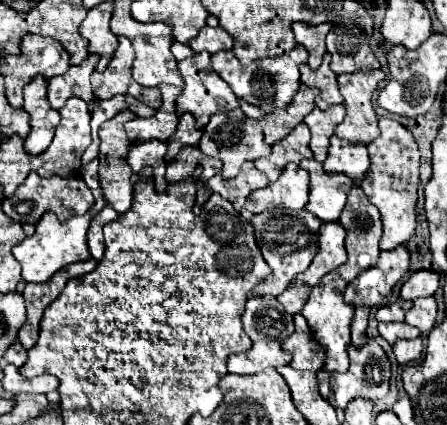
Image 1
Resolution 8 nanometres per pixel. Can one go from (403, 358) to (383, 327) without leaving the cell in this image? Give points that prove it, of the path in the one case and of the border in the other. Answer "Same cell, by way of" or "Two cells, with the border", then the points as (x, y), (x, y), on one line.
Two cells, with the border (393, 346), (397, 341), (399, 341), (399, 339), (413, 340), (421, 337)

